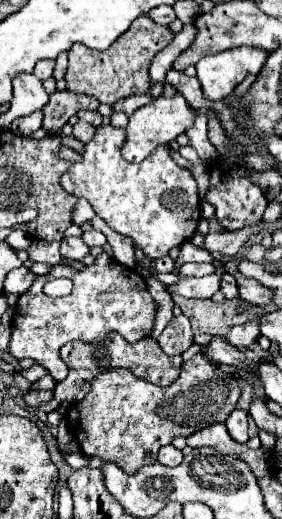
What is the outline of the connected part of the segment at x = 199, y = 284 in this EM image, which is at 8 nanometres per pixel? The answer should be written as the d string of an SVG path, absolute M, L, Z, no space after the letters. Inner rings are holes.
M216 269L214 274L204 276L204 278L186 278L180 284L168 286L168 290L170 290L170 294L180 294L186 298L212 298L212 294L216 292L218 270L221 269Z

